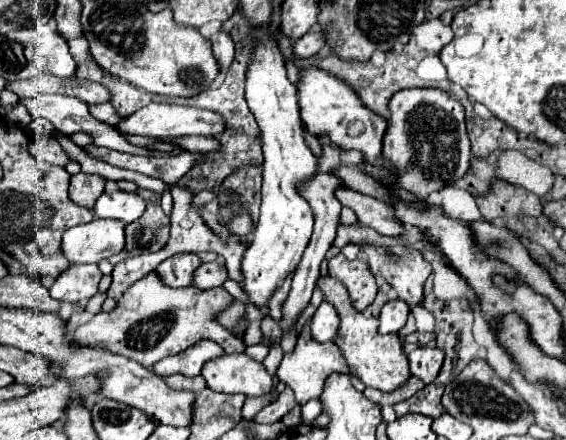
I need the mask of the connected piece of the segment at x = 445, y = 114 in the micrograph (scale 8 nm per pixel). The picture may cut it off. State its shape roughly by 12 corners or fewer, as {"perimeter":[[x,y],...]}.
{"perimeter":[[443,89],[391,97],[383,157],[427,199],[469,169],[465,111]]}

